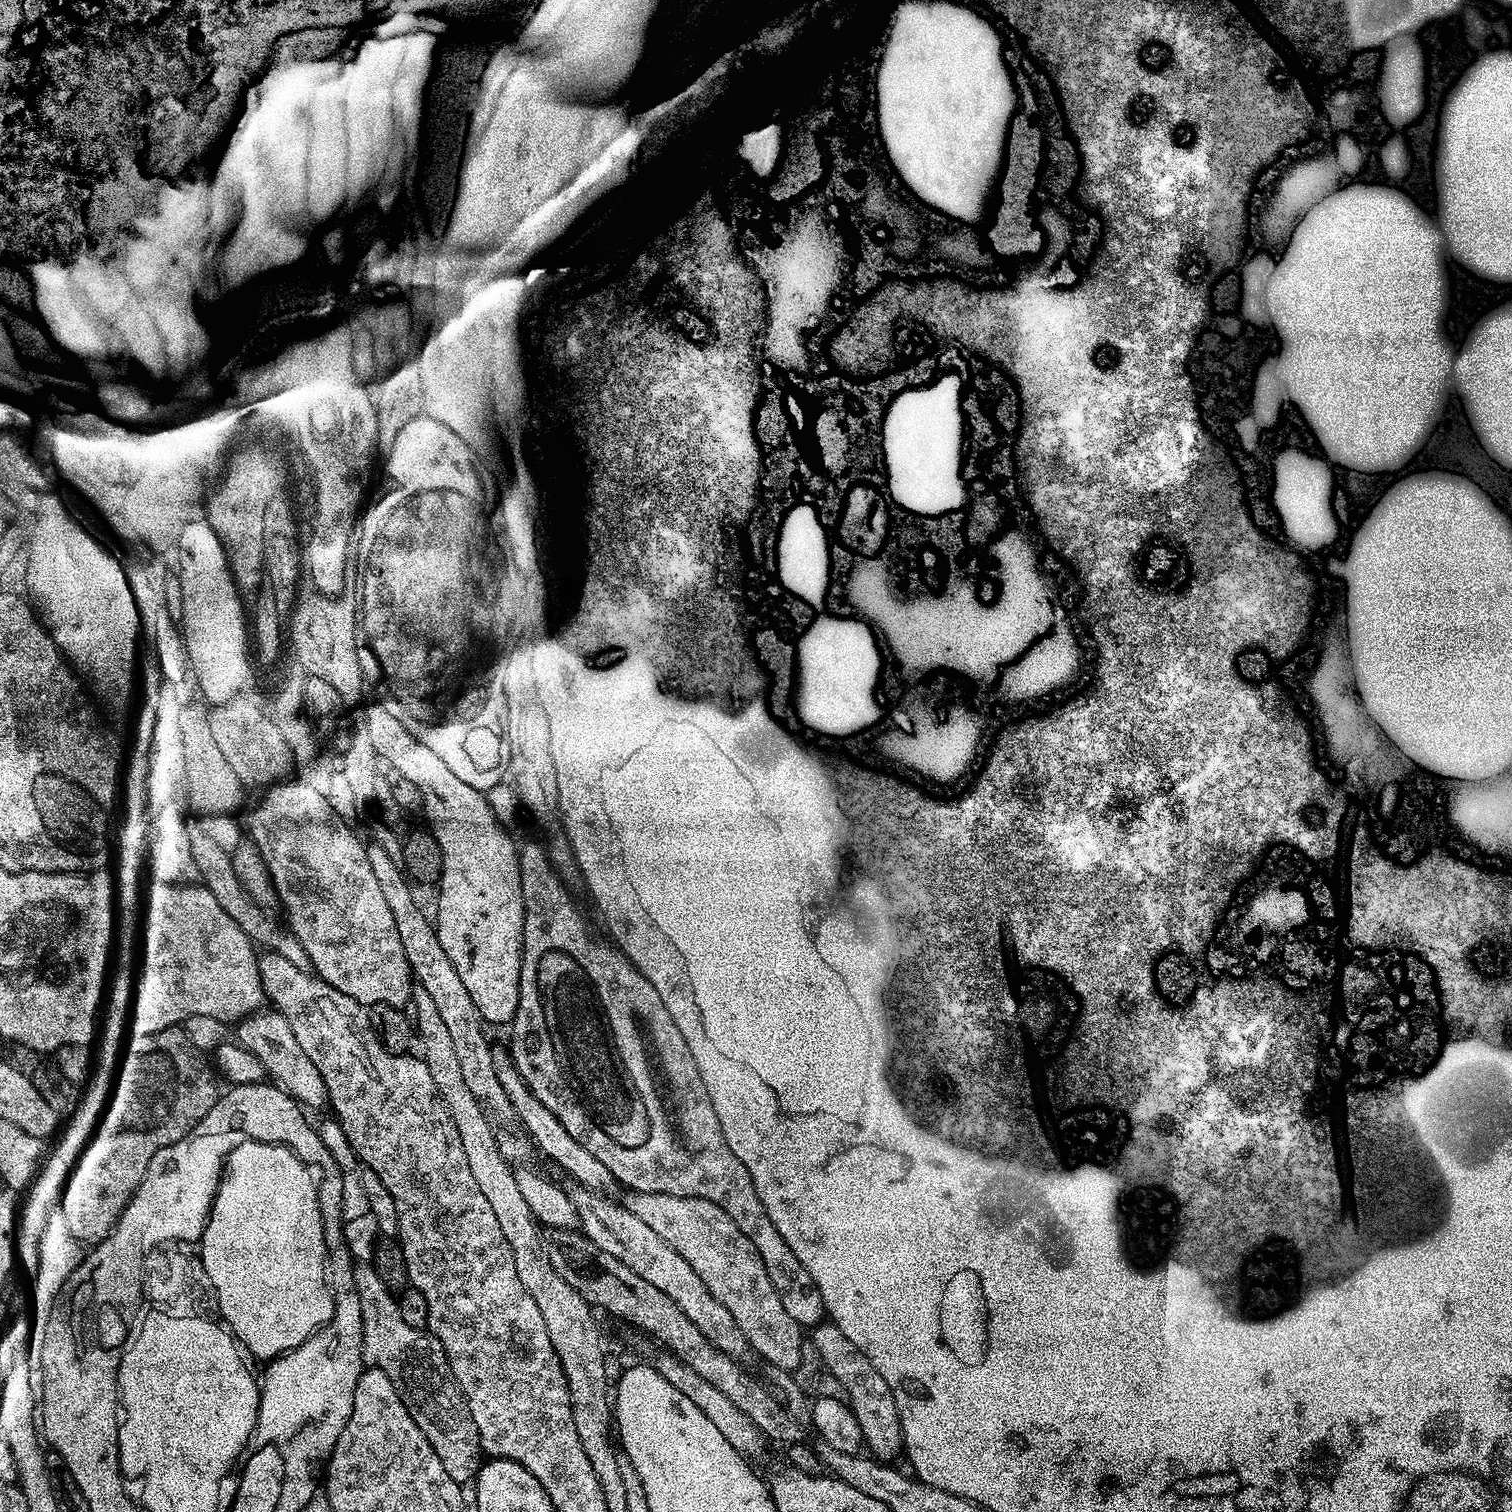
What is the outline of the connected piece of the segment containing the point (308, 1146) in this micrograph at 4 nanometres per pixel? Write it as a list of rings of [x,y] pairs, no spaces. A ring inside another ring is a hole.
[[[272,1082],[250,1084],[239,1089],[240,1097],[234,1101],[234,1107],[240,1111],[240,1128],[253,1138],[273,1140],[276,1144],[285,1144],[299,1154],[312,1154],[318,1160],[324,1158],[323,1142],[317,1125],[304,1117],[305,1109],[296,1097]]]

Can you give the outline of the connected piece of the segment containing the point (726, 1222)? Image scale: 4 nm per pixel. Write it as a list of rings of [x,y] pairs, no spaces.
[[[629,1191],[627,1195],[622,1200],[624,1207],[638,1214],[638,1218],[642,1218],[642,1222],[646,1222],[646,1226],[650,1226],[650,1230],[654,1230],[654,1234],[662,1238],[662,1242],[670,1242],[670,1246],[674,1246],[674,1250],[678,1250],[678,1254],[682,1254],[682,1258],[686,1258],[690,1266],[694,1266],[694,1274],[702,1278],[706,1290],[710,1290],[710,1294],[714,1294],[714,1298],[718,1298],[718,1302],[722,1302],[722,1306],[730,1310],[730,1318],[738,1322],[742,1334],[748,1340],[749,1349],[755,1355],[757,1352],[765,1360],[765,1365],[781,1368],[789,1374],[795,1373],[806,1347],[805,1337],[804,1340],[800,1337],[802,1326],[794,1322],[794,1318],[790,1318],[790,1313],[782,1307],[778,1290],[774,1290],[774,1282],[770,1282],[770,1274],[766,1274],[766,1266],[762,1266],[762,1258],[758,1258],[758,1250],[754,1250],[754,1242],[750,1242],[750,1238],[746,1238],[746,1234],[742,1234],[742,1230],[734,1226],[730,1214],[701,1196],[633,1191]]]

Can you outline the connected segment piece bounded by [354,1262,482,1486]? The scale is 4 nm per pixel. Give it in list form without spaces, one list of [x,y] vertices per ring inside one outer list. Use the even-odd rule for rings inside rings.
[[[361,1263],[355,1269],[354,1291],[360,1296],[364,1318],[365,1361],[373,1368],[381,1368],[396,1385],[402,1386],[411,1407],[415,1409],[412,1413],[414,1422],[418,1422],[422,1434],[426,1434],[430,1446],[434,1446],[438,1458],[442,1458],[446,1474],[462,1486],[471,1485],[482,1463],[480,1435],[478,1426],[474,1426],[468,1399],[454,1378],[442,1342],[431,1331],[411,1328],[402,1319],[399,1299],[371,1263]]]

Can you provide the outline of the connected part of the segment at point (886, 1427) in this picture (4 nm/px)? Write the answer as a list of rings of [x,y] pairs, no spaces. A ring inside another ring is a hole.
[[[821,1322],[811,1329],[810,1346],[822,1358],[826,1370],[838,1378],[838,1383],[842,1385],[842,1390],[846,1390],[848,1404],[854,1410],[854,1418],[858,1418],[858,1426],[862,1426],[862,1438],[864,1448],[867,1449],[875,1459],[881,1462],[895,1461],[895,1456],[901,1455],[904,1439],[900,1429],[900,1419],[898,1410],[894,1402],[894,1396],[890,1394],[890,1386],[882,1382],[882,1374],[870,1366],[870,1362],[842,1334],[842,1330],[834,1323]]]

